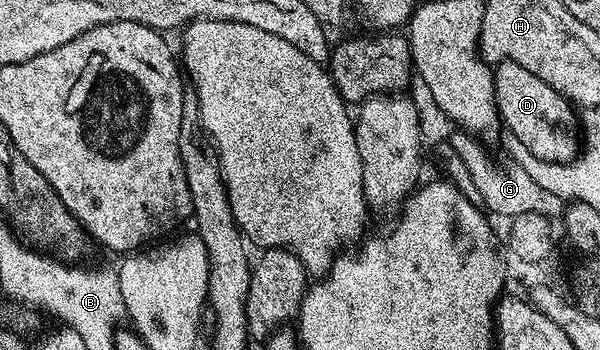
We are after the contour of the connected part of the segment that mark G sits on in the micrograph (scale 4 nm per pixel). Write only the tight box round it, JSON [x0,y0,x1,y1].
[448,129,565,219]

